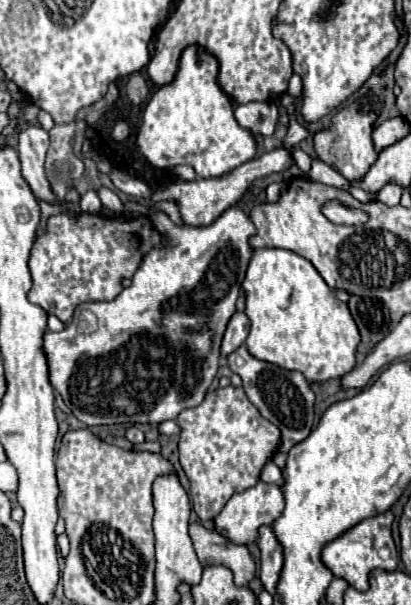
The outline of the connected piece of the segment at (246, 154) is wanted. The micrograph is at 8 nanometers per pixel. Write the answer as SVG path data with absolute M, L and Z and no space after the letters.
M189 46L181 54L175 80L161 86L147 102L137 134L137 146L155 168L187 164L199 178L211 178L223 176L255 158L255 136L237 124L231 100L217 84L217 68L219 64L209 52Z

